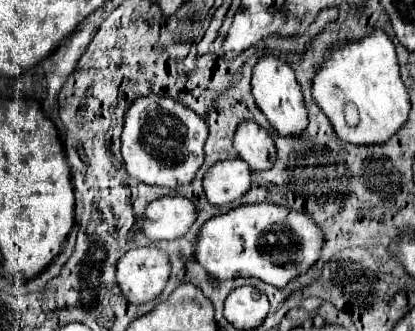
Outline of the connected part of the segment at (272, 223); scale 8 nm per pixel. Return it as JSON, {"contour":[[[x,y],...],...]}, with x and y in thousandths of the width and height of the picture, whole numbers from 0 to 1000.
{"contour":[[[588,616],[482,683],[467,785],[525,846],[612,834],[680,870],[766,785],[771,743],[776,695],[742,653],[655,616]]]}

